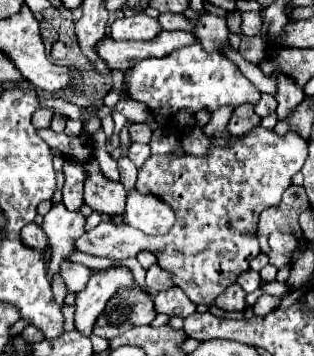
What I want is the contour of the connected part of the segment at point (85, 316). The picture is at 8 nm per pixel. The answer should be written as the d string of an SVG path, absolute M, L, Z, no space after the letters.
M123 267L93 273L87 287L81 293L77 293L77 299L75 299L77 301L75 303L75 329L91 337L95 319L101 315L111 295L115 295L119 287L131 287L131 285L135 285L133 275L129 269L123 269Z

